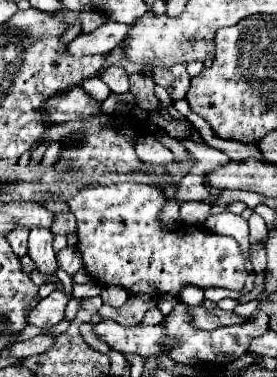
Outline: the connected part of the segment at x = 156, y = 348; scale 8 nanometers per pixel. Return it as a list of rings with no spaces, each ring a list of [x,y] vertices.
[[[101,320],[99,324],[95,324],[93,334],[99,336],[109,348],[121,354],[139,354],[143,358],[157,356],[163,350],[161,340],[165,338],[161,324],[159,326],[135,324],[125,328],[113,320]]]

